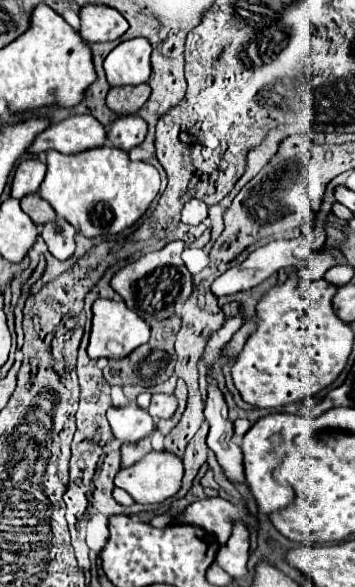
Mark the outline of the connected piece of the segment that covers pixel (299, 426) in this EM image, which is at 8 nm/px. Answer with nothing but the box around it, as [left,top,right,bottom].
[243,413,337,515]

